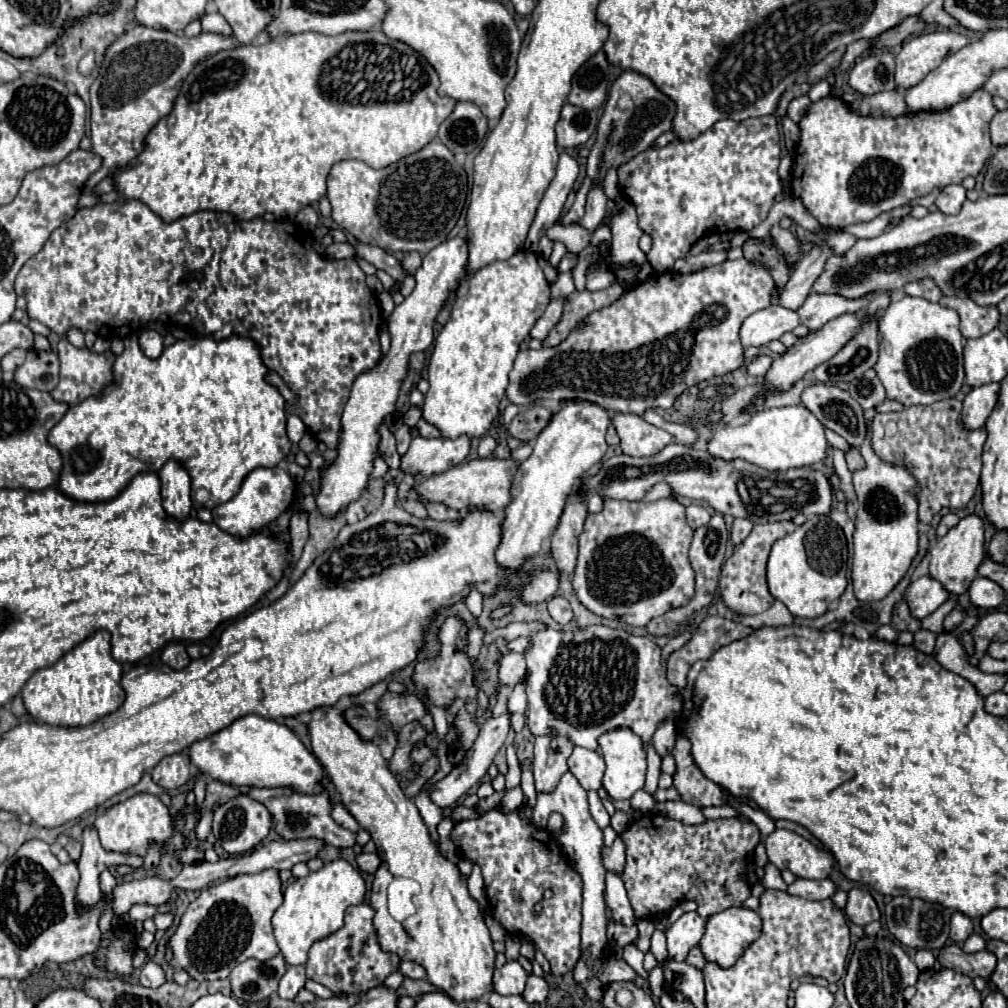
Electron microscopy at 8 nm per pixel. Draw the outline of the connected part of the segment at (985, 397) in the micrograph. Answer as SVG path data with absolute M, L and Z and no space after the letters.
M988 383L978 389L972 389L966 395L966 399L962 403L962 417L960 417L960 423L964 429L976 431L976 429L984 427L988 415L996 407L998 389L1000 389L998 383Z

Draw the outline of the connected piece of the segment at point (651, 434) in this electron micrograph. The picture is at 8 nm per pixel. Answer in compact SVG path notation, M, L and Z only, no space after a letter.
M616 413L612 417L612 425L620 437L622 451L632 457L656 455L664 445L672 441L670 433L646 423L640 415Z

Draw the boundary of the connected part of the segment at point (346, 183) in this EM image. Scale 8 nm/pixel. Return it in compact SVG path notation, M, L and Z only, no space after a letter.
M432 139L420 151L384 167L372 169L364 161L340 161L332 167L328 175L328 199L332 203L332 219L344 227L354 239L362 243L372 243L392 253L410 253L418 251L426 255L430 249L446 241L446 235L456 225L468 195L466 171L456 163L452 151L440 143L440 139Z

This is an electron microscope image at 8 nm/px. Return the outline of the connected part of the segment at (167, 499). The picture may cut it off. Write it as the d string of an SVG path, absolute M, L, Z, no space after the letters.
M168 461L160 473L160 483L162 483L162 507L164 511L178 519L184 521L190 515L190 475L186 473L186 469L176 463L176 461Z

